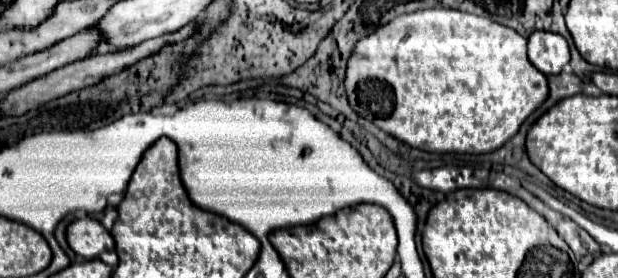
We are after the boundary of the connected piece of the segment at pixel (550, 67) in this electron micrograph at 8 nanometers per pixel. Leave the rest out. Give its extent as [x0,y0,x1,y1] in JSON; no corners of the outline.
[527,30,569,76]

